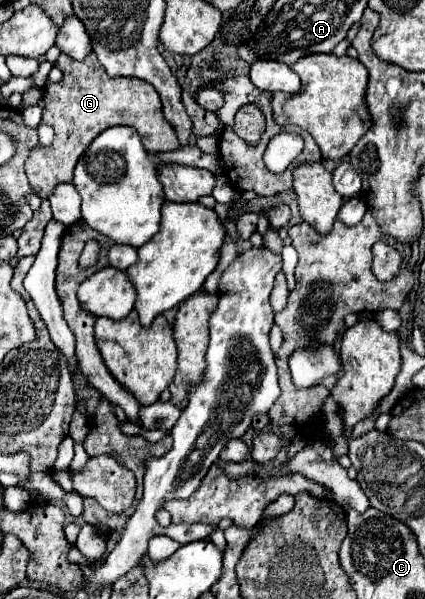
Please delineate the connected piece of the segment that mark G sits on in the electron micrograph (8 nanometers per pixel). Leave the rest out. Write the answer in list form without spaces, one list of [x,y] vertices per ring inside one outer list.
[[[91,52],[85,60],[75,62],[73,58],[61,54],[57,66],[63,70],[61,82],[51,82],[43,88],[45,110],[41,122],[55,130],[55,138],[47,148],[31,150],[25,160],[25,172],[33,192],[39,198],[49,198],[51,190],[59,182],[73,180],[73,168],[85,148],[111,126],[131,126],[139,132],[141,142],[149,154],[169,152],[179,148],[179,140],[171,124],[163,118],[159,94],[155,88],[139,78],[111,78],[105,74],[105,68],[97,62],[97,56]]]

